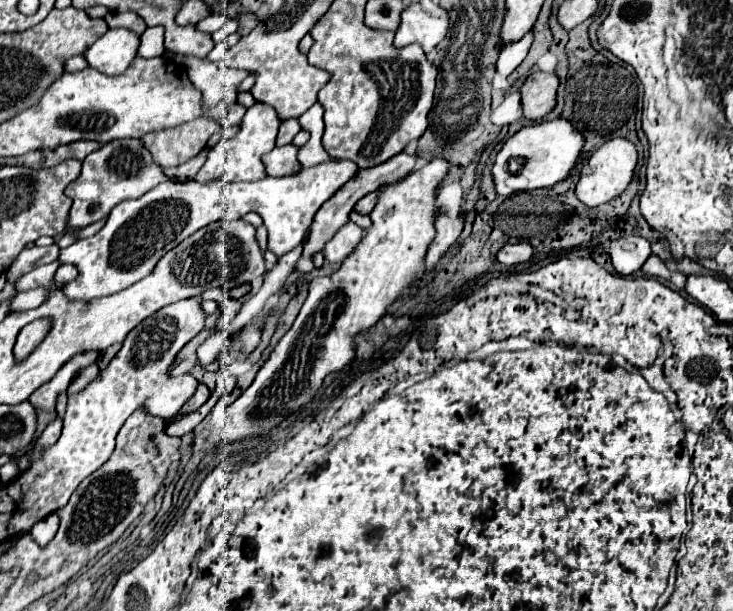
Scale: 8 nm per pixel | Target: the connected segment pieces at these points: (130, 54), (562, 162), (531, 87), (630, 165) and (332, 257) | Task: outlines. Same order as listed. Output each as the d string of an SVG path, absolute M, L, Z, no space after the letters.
M108 29L90 49L86 49L84 59L100 73L120 75L136 57L138 41L140 37L130 29Z
M554 119L554 121L542 121L538 125L530 125L508 137L498 151L494 165L490 167L494 189L498 195L510 197L514 193L522 191L534 191L552 187L558 181L564 181L570 171L574 169L578 155L582 153L584 137L578 129L572 127L566 119Z
M536 71L528 75L526 81L518 87L524 119L540 121L546 113L550 113L556 105L556 89L558 77L554 73Z
M610 139L602 143L598 149L592 151L592 155L588 157L588 161L584 163L580 171L580 179L574 191L576 197L588 207L598 207L602 203L608 203L610 199L618 197L628 187L628 183L634 177L636 163L638 163L638 153L634 143L630 143L628 139Z
M348 221L338 233L324 245L322 253L330 263L340 263L348 257L348 253L360 243L364 229L360 229L356 223Z

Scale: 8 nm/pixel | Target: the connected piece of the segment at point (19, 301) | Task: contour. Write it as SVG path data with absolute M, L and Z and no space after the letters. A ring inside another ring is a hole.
M38 287L38 289L16 293L10 307L12 307L12 311L28 311L28 309L34 309L34 307L42 305L42 301L46 301L46 289Z

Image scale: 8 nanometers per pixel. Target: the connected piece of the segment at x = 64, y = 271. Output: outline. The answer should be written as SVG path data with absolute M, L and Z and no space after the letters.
M62 265L56 275L54 275L54 283L56 283L56 289L62 289L62 285L70 283L74 277L78 277L78 269L74 265Z

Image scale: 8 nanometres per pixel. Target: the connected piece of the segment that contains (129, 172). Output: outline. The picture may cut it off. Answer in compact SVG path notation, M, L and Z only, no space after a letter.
M118 139L106 143L102 149L90 153L82 163L82 173L76 183L66 189L66 195L72 199L68 213L68 229L82 229L94 221L100 221L110 215L112 207L124 199L142 197L150 187L166 181L162 167L154 165L150 153L142 149L142 143L136 139Z

